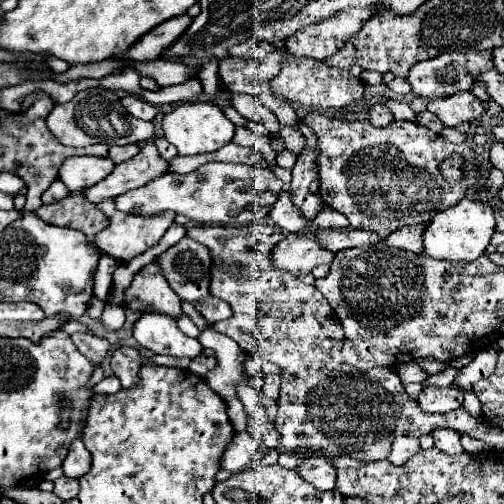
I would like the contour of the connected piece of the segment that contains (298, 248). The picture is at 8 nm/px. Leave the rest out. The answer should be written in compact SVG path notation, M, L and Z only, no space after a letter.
M313 227L307 235L287 235L273 249L273 267L291 275L309 275L313 267L331 263L333 251L321 247L313 237Z

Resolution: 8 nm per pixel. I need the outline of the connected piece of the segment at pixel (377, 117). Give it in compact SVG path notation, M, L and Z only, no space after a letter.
M375 105L371 111L369 111L369 121L375 125L375 127L389 127L389 123L395 121L393 113L385 107L385 105Z

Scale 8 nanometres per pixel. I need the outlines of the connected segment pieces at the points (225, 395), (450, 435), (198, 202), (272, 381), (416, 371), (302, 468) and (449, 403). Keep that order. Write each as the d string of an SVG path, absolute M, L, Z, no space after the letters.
M205 327L199 333L197 341L203 347L209 347L215 351L215 357L219 363L217 363L217 369L207 373L205 381L227 403L227 415L235 431L243 431L247 417L245 417L243 401L235 393L235 385L239 381L247 381L247 375L243 373L243 361L247 353L241 351L241 347L227 335L213 331L213 327Z
M435 429L433 437L435 437L435 447L449 453L449 455L461 455L461 451L465 451L463 445L459 443L459 433L457 431Z
M207 163L189 175L165 173L143 187L117 195L113 201L123 213L157 215L163 211L173 211L187 215L195 223L237 227L265 219L281 191L283 183L267 169L235 163Z
M265 375L263 377L263 393L265 393L265 397L269 397L271 401L277 401L279 385L281 385L279 375Z
M415 361L401 365L401 367L397 369L397 375L399 375L399 379L401 379L403 385L407 385L407 383L417 383L417 381L423 381L423 379L425 379L425 371L423 371Z
M309 457L299 467L299 475L309 481L319 491L331 491L335 489L337 471L333 471L333 463L325 457Z
M429 385L419 393L417 403L425 413L447 413L447 411L461 407L463 395L453 385L449 385L449 387Z

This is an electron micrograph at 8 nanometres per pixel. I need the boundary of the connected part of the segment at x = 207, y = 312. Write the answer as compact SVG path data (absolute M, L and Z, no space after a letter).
M213 295L197 303L197 311L207 319L207 323L219 323L231 317L231 307L223 299L217 299Z

